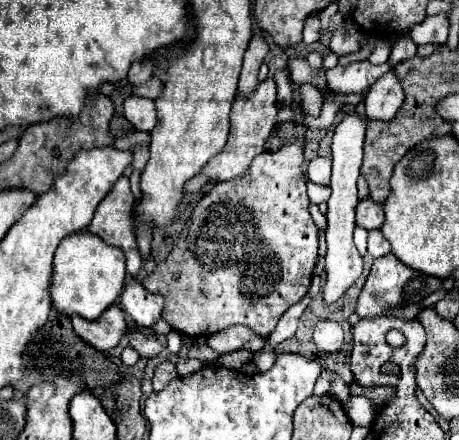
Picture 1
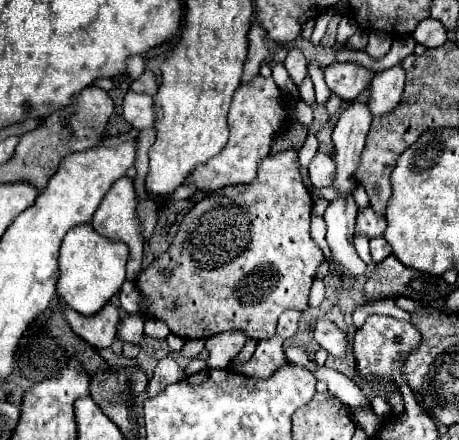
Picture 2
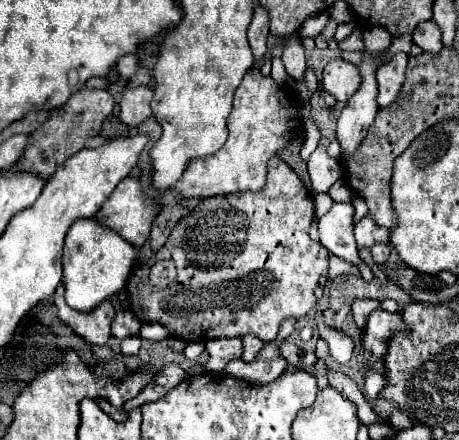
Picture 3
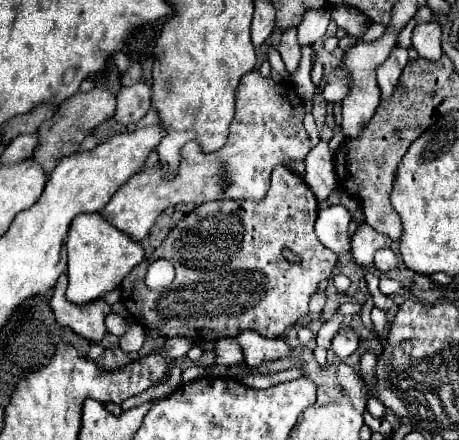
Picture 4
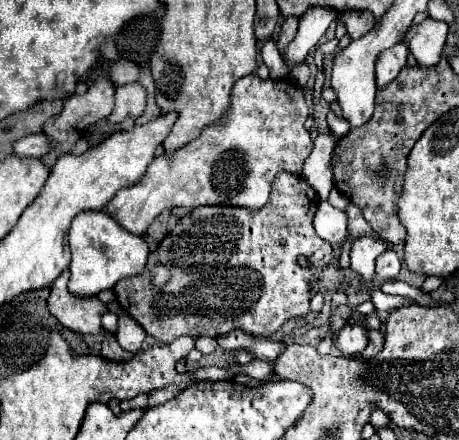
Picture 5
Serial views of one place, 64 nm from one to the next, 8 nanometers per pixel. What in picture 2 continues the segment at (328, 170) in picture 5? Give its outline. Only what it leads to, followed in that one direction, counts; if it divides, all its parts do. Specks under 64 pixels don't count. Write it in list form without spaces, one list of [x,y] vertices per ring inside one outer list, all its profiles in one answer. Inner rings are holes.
[[[316,154],[308,166],[308,176],[312,186],[316,188],[324,188],[332,184],[332,176],[334,176],[334,160],[328,154]]]

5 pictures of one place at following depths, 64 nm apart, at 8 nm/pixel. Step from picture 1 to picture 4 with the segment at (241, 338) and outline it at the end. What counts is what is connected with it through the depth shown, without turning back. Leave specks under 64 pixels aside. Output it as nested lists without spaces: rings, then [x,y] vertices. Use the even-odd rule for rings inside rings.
[[[228,338],[220,340],[218,350],[216,350],[216,360],[218,360],[218,366],[230,366],[230,364],[244,362],[240,344],[234,338],[232,340],[228,340]]]

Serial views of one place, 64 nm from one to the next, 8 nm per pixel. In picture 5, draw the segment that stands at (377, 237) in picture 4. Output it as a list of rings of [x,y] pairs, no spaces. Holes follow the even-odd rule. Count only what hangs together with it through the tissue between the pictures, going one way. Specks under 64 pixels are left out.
[[[362,236],[352,242],[352,252],[350,252],[350,268],[362,276],[366,282],[374,278],[374,260],[384,252],[388,244],[384,240],[372,238],[372,236]]]

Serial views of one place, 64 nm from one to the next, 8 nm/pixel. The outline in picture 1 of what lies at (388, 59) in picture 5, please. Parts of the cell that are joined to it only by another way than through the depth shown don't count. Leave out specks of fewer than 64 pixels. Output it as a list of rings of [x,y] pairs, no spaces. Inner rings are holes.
[[[388,72],[370,86],[370,92],[364,98],[366,118],[392,120],[402,102],[404,102],[404,92],[400,88],[400,82],[396,80],[396,76],[392,76],[392,72]]]

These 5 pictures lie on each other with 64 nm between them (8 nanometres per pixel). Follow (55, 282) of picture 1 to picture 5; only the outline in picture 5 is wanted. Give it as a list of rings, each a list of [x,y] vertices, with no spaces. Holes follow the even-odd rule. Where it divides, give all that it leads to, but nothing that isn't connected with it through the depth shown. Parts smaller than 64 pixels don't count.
[[[80,212],[70,226],[68,232],[68,244],[72,252],[70,262],[70,282],[68,290],[74,296],[90,298],[96,296],[102,290],[114,288],[114,284],[122,278],[136,276],[144,270],[146,256],[148,256],[148,244],[142,236],[132,236],[130,232],[124,232],[120,224],[116,224],[106,212]]]

